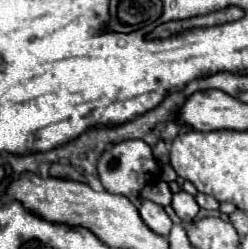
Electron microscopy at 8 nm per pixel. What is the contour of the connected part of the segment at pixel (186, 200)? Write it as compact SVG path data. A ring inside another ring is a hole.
M179 190L179 192L173 194L171 206L173 206L173 210L177 212L177 216L183 222L191 222L197 216L197 212L199 212L199 206L197 206L195 198L191 194L187 194L185 190Z

